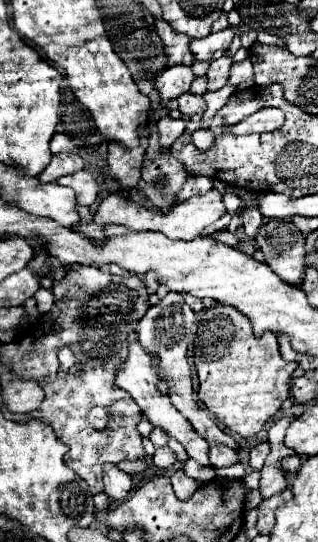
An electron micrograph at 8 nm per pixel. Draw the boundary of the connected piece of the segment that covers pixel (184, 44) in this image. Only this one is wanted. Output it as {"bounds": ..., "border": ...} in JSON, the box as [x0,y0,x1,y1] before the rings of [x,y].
{"bounds":[155,19,193,65],"border":[[[157,19],[155,29],[157,29],[159,37],[165,43],[167,65],[171,65],[171,63],[187,63],[187,65],[191,65],[193,63],[193,55],[189,51],[191,39],[187,39],[187,35],[179,35],[177,31],[173,31],[173,27],[165,19]]]}

